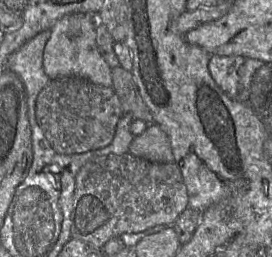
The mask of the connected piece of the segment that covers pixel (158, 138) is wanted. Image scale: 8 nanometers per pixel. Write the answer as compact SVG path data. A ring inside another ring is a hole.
M154 123L135 136L129 146L129 154L154 163L172 163L174 156L166 133Z

